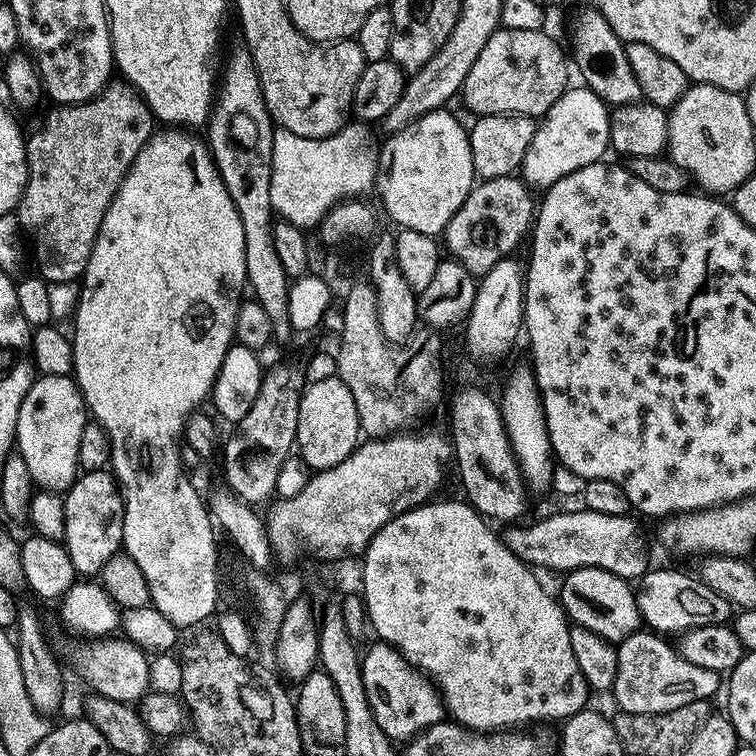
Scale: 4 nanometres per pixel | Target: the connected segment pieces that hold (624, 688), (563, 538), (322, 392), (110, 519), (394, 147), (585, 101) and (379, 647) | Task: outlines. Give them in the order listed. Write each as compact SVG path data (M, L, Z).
M637 630L624 640L619 641L616 650L616 680L612 684L612 692L619 707L634 714L662 714L666 710L678 710L678 706L690 706L690 702L699 700L711 701L716 691L721 691L721 673L706 670L702 666L694 666L694 662L686 662L675 647L667 644L663 635L652 630Z
M580 508L576 512L562 512L550 518L546 518L534 525L520 526L521 524L505 525L500 532L501 544L523 563L545 568L555 572L569 572L578 568L600 568L615 576L622 577L629 582L637 581L647 575L648 550L646 542L637 526L631 519L631 515L608 515L592 511L587 508Z
M335 375L305 387L298 406L295 447L300 459L308 463L309 469L327 470L342 464L347 456L356 451L361 436L358 406L354 406L354 394L350 394L346 382Z
M108 470L77 475L75 482L64 496L64 513L66 530L62 542L70 554L70 562L74 562L77 573L81 577L95 577L104 563L116 552L121 551L124 543L124 498L115 475Z
M437 110L419 116L404 128L391 133L387 139L384 149L381 147L378 152L374 188L377 193L380 191L380 200L389 218L397 220L401 229L409 228L433 238L439 237L474 185L472 151L466 128L448 110Z
M572 86L569 87L567 92L563 92L558 98L558 102L554 102L554 106L550 106L550 110L544 113L542 119L536 125L534 138L530 142L524 160L518 169L519 175L529 189L547 190L554 182L558 182L558 178L562 178L566 174L574 174L574 170L582 170L582 166L590 166L603 161L605 159L604 151L606 153L609 151L609 105L604 105L605 101L591 88L587 86L579 87Z
M376 642L368 653L363 653L360 669L374 718L388 737L398 742L407 741L425 728L432 727L439 716L438 709L444 704L441 693L423 671L413 667L408 656L399 648Z

